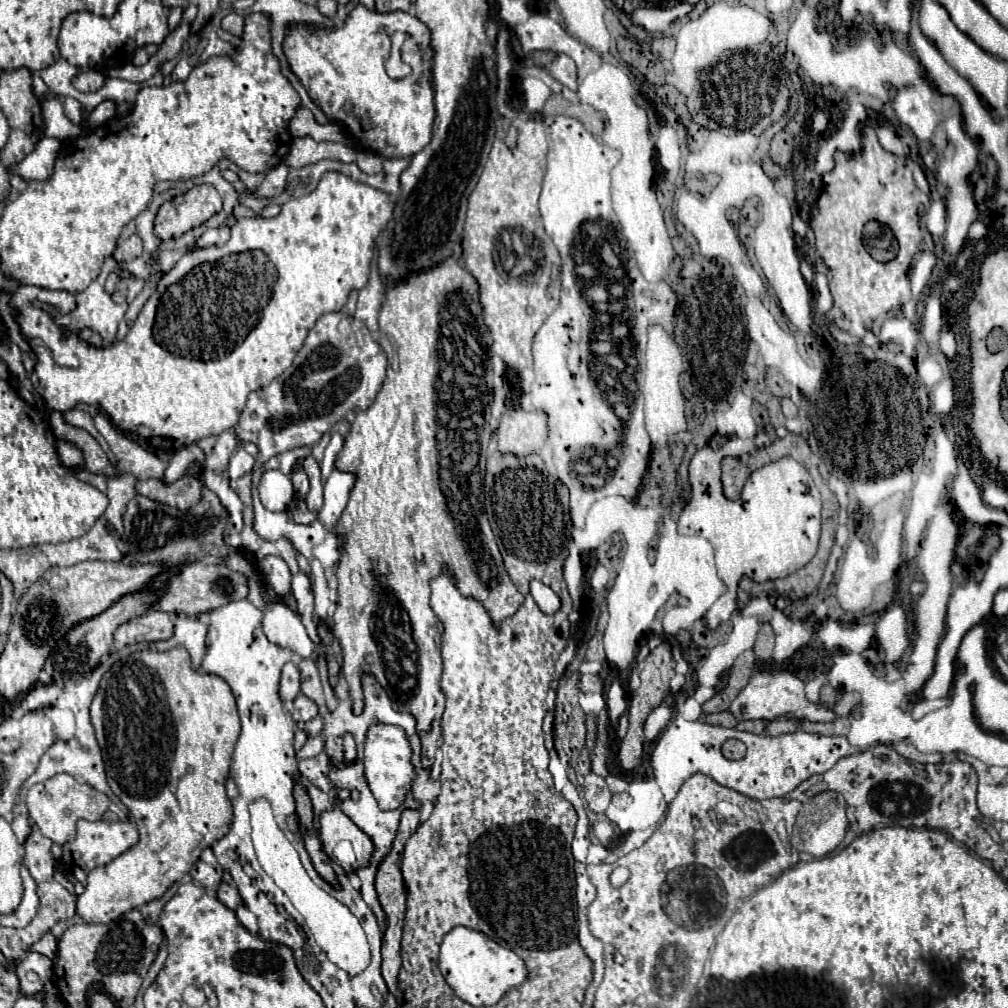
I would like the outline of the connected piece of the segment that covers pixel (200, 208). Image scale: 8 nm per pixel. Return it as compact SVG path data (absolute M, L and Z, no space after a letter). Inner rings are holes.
M200 184L162 204L156 216L156 236L162 240L178 238L184 232L204 224L220 212L222 200L214 186Z

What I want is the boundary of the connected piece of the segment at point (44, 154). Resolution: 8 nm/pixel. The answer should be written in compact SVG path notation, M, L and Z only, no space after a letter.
M42 138L36 148L32 150L32 154L28 154L22 162L14 164L8 168L10 174L16 174L24 180L46 180L52 176L54 170L54 160L56 154L60 150L60 140L56 138Z

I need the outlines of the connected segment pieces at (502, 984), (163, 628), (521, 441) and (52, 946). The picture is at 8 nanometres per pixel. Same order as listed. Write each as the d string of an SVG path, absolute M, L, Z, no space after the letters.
M458 926L446 934L440 946L440 972L446 978L448 986L456 992L458 998L472 1006L492 1006L496 1004L510 988L520 986L526 976L526 964L512 950L506 950L492 942L482 932Z
M148 610L140 618L134 618L116 630L114 648L122 650L124 646L136 644L136 642L168 640L172 636L172 630L174 630L174 626L166 612Z
M510 410L498 422L498 450L528 456L546 442L546 416L542 412Z
M48 932L48 934L44 934L38 942L32 944L32 950L34 950L34 952L40 952L40 954L44 954L44 956L48 956L48 958L54 958L54 956L56 956L56 946L58 946L58 940Z

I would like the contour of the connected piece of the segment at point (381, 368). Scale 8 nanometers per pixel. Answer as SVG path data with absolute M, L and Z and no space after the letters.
M330 312L316 320L312 330L306 336L304 346L298 350L292 366L284 370L278 378L274 378L268 386L254 390L248 396L246 408L240 414L240 420L236 424L236 436L242 442L254 442L258 446L258 458L256 466L262 466L272 456L298 448L298 446L314 446L326 434L332 430L332 426L346 418L350 410L366 410L372 406L376 394L382 388L382 382L386 378L386 354L380 348L380 344L374 340L374 336L368 332L364 322L356 320L354 316L348 316L344 312Z

